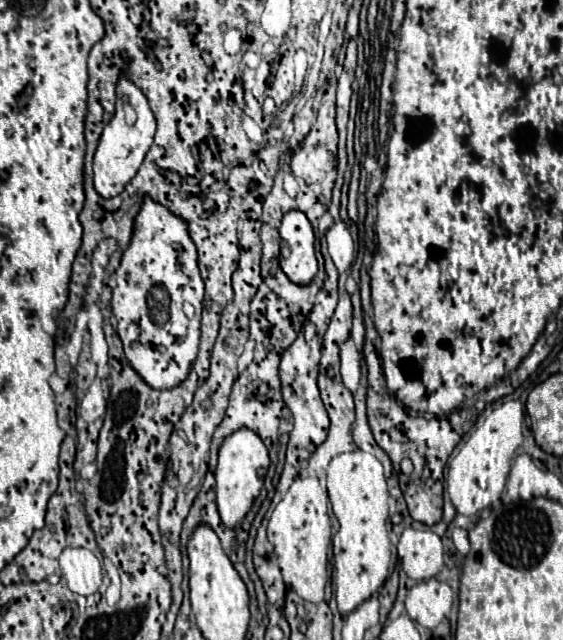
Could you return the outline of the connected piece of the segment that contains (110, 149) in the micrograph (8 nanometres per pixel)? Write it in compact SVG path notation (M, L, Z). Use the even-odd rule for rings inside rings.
M125 80L125 82L127 82L129 104L137 112L137 122L133 126L129 126L129 124L107 124L103 134L101 134L101 140L99 140L95 158L93 158L93 172L95 172L95 190L103 198L119 196L123 192L123 188L129 184L129 180L137 174L147 150L153 144L153 134L155 134L155 116L151 112L149 104L147 104L147 98L143 96L143 92L133 82L129 82L129 80Z

